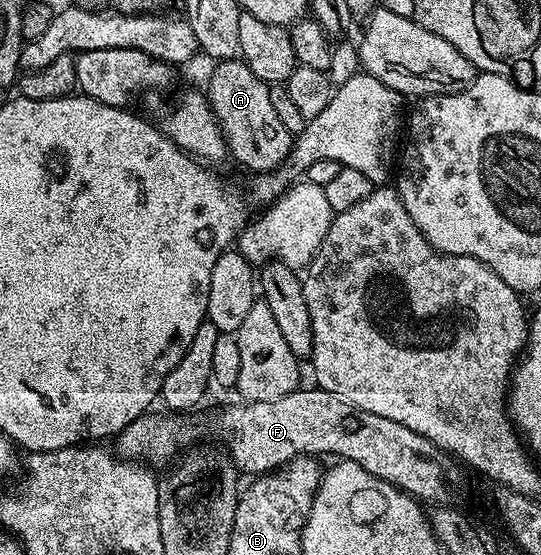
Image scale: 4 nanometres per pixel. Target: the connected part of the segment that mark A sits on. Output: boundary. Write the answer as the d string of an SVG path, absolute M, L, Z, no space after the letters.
M243 59L222 61L215 67L217 69L208 81L206 96L220 121L231 160L236 160L253 173L273 172L290 155L294 134L286 131L282 119L278 119L278 114L274 111L269 82L258 79L258 75L250 71Z

